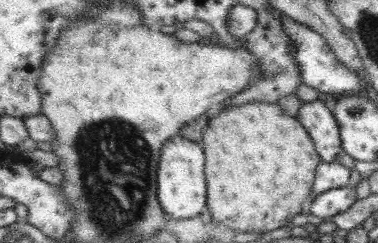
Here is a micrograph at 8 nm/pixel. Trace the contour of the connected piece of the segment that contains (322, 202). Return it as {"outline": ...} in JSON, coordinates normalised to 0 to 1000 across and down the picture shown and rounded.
{"outline":[[[921,757],[913,770],[870,778],[828,815],[820,877],[865,901],[907,877],[944,827],[944,770]]]}

